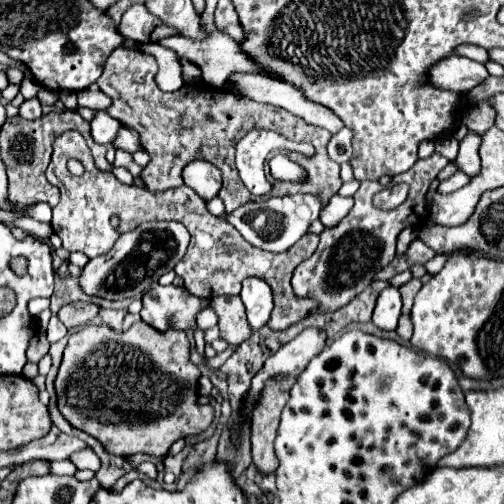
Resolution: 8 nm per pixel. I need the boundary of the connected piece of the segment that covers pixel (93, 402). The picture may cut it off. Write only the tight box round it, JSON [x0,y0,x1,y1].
[56,320,214,458]

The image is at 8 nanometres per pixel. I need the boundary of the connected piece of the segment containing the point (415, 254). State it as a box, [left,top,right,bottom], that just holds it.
[376,238,436,280]

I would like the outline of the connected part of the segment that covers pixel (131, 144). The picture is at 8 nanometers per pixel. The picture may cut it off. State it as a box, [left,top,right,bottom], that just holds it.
[112,126,140,152]

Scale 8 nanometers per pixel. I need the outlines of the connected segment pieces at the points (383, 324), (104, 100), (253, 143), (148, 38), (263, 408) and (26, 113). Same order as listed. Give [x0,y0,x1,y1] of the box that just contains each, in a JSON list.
[[372,286,402,330],[76,84,110,110],[236,128,314,196],[118,4,178,42],[252,376,294,474],[20,98,42,120]]

